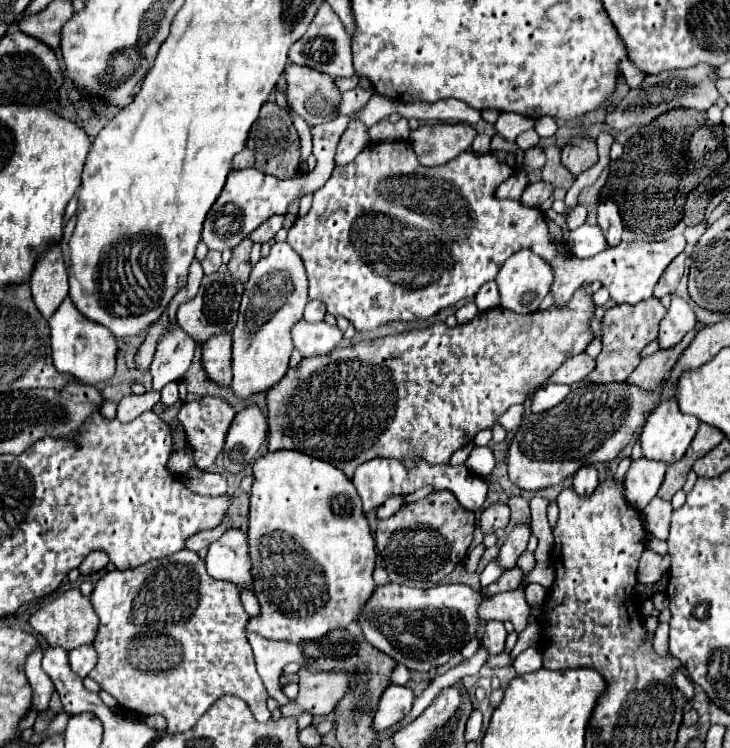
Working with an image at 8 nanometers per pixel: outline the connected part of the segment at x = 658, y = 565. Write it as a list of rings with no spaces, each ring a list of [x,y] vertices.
[[[645,548],[637,570],[637,582],[655,584],[667,568],[669,568],[669,556],[659,556],[651,548]]]

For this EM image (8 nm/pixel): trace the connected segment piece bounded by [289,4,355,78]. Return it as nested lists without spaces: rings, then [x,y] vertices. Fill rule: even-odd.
[[[321,4],[307,34],[291,46],[289,60],[295,64],[301,64],[301,66],[309,66],[313,70],[319,70],[323,74],[329,74],[331,78],[355,76],[353,58],[351,58],[351,40],[345,32],[341,20],[337,20],[337,14],[329,8],[329,4]]]

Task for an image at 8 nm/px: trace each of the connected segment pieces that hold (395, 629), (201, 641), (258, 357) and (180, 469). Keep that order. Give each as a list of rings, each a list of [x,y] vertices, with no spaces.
[[[387,584],[387,586],[377,586],[373,600],[365,604],[359,622],[363,624],[363,634],[369,644],[391,656],[395,662],[405,664],[409,670],[417,672],[429,672],[429,668],[439,668],[447,664],[453,656],[461,652],[461,648],[475,638],[479,624],[485,624],[479,618],[479,606],[487,602],[489,596],[485,596],[481,590],[473,590],[471,586],[465,584],[437,584],[431,588],[409,588],[409,586],[399,586],[399,584]]]
[[[179,550],[177,554],[173,556],[167,556],[167,558],[161,558],[161,560],[149,560],[137,568],[129,568],[129,570],[113,570],[113,572],[107,572],[105,576],[99,578],[99,582],[95,584],[93,592],[91,592],[91,604],[101,620],[99,624],[99,632],[97,632],[97,638],[93,640],[93,648],[97,650],[97,656],[99,656],[99,662],[97,666],[89,672],[89,678],[93,678],[101,690],[109,692],[117,702],[119,706],[127,708],[127,710],[133,710],[133,712],[139,712],[139,714],[163,714],[167,718],[167,732],[185,732],[189,728],[195,726],[195,722],[209,710],[209,706],[229,694],[229,696],[237,696],[241,698],[243,702],[247,702],[247,706],[251,708],[253,716],[259,720],[259,722],[267,722],[271,718],[271,712],[267,710],[267,692],[263,688],[263,682],[255,670],[255,660],[253,660],[253,650],[251,650],[251,644],[247,640],[247,632],[245,632],[245,624],[249,620],[249,614],[243,610],[241,606],[241,600],[239,600],[239,590],[235,584],[231,582],[221,582],[221,580],[215,580],[211,578],[207,572],[205,572],[205,562],[195,554],[195,552],[185,552],[185,550]]]
[[[275,242],[271,246],[271,252],[267,258],[261,258],[257,266],[253,268],[243,300],[241,300],[241,316],[233,328],[233,380],[231,380],[231,390],[237,398],[247,400],[255,394],[267,392],[273,388],[287,372],[289,368],[289,356],[293,352],[293,342],[291,342],[291,326],[303,318],[303,308],[307,304],[307,274],[301,264],[301,258],[297,252],[287,242]]]
[[[181,450],[181,452],[173,452],[169,462],[167,462],[167,470],[175,472],[175,474],[183,474],[187,470],[193,468],[193,462],[189,458],[189,452],[187,450]]]

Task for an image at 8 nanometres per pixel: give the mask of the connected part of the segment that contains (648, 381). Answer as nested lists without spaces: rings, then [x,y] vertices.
[[[703,326],[693,328],[689,334],[685,334],[685,338],[677,346],[673,346],[669,350],[659,350],[659,352],[651,354],[651,356],[645,356],[641,360],[641,364],[633,370],[633,374],[627,378],[627,382],[629,384],[637,384],[637,386],[641,386],[645,390],[657,388],[661,384],[661,380],[667,378],[667,372],[675,366],[679,354],[685,350],[685,346],[691,344],[691,340],[695,338],[697,330],[701,330],[701,328]]]

